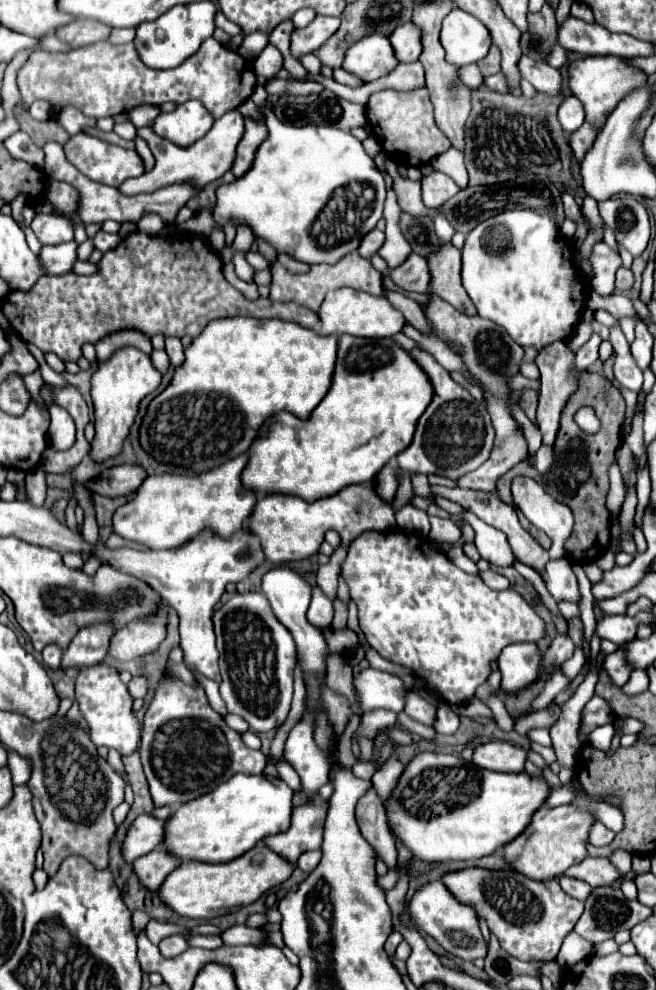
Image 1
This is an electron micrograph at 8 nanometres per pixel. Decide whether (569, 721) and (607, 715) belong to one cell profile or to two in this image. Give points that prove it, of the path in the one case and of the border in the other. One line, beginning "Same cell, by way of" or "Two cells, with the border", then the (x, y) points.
Two cells, with the border (582, 745), (578, 741), (578, 727), (580, 726), (580, 715), (583, 711), (583, 708), (585, 707), (585, 704), (594, 695)

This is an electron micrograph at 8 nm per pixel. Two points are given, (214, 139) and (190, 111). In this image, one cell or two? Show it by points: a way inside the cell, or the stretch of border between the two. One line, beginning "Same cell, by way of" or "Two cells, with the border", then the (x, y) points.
Two cells, with the border (185, 148), (188, 148), (191, 144), (197, 142), (199, 138), (205, 136), (211, 129), (211, 126), (213, 126), (214, 120)

